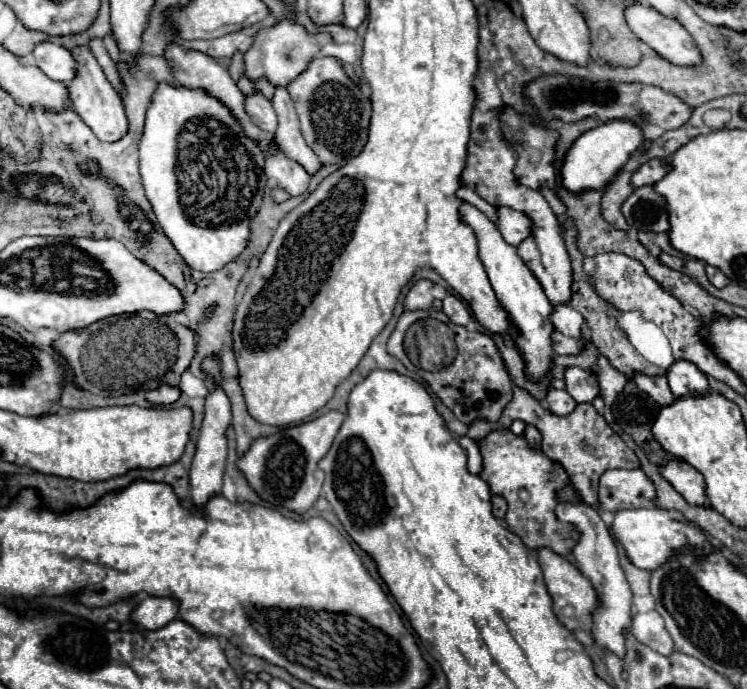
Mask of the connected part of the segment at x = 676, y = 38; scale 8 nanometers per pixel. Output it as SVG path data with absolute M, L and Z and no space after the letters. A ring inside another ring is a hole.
M641 3L627 5L625 11L623 11L623 15L625 15L625 21L627 21L629 29L643 43L647 43L653 51L657 51L661 57L665 57L667 61L671 61L675 65L697 65L701 61L701 53L699 53L695 41L691 39L691 35L685 31L685 27L679 21L675 21L675 19L671 19L671 17L667 17L667 15L651 9L651 7L645 7Z

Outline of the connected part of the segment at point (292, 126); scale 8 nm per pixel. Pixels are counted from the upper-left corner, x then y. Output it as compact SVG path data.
M275 89L273 107L275 107L275 113L279 117L279 127L275 133L277 143L281 145L285 155L289 159L297 161L299 165L303 165L309 175L315 173L321 167L321 161L313 153L313 149L309 149L309 145L305 143L305 139L301 135L295 105L293 105L293 99L289 97L287 89Z

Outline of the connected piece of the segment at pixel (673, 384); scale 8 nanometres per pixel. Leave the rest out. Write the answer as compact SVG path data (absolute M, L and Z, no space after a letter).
M675 359L673 365L667 369L665 377L667 377L671 393L675 397L683 397L689 393L701 395L701 393L709 391L705 375L697 369L697 365L693 365L691 361L685 361L685 359Z

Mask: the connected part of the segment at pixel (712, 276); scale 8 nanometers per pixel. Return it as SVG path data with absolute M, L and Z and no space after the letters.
M705 265L705 273L707 273L707 279L711 281L711 285L717 287L717 289L723 289L725 285L731 283L719 269L715 269L715 267L711 267L711 265Z

